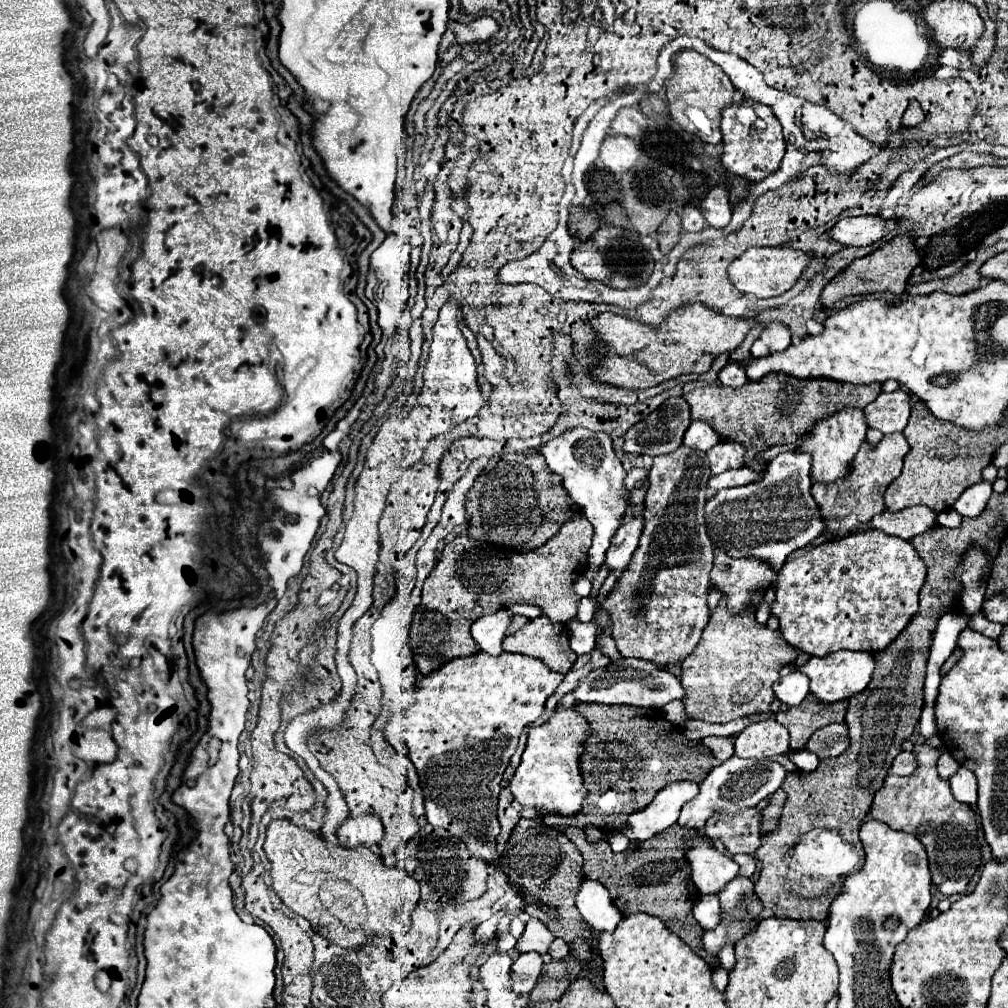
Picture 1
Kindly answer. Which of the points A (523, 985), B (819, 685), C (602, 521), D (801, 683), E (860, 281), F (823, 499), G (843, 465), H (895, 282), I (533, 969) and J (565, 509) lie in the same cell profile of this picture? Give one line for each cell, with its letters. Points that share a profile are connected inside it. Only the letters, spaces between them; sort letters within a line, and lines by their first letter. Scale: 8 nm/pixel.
A I
B
C
D
E H
F
G
J

